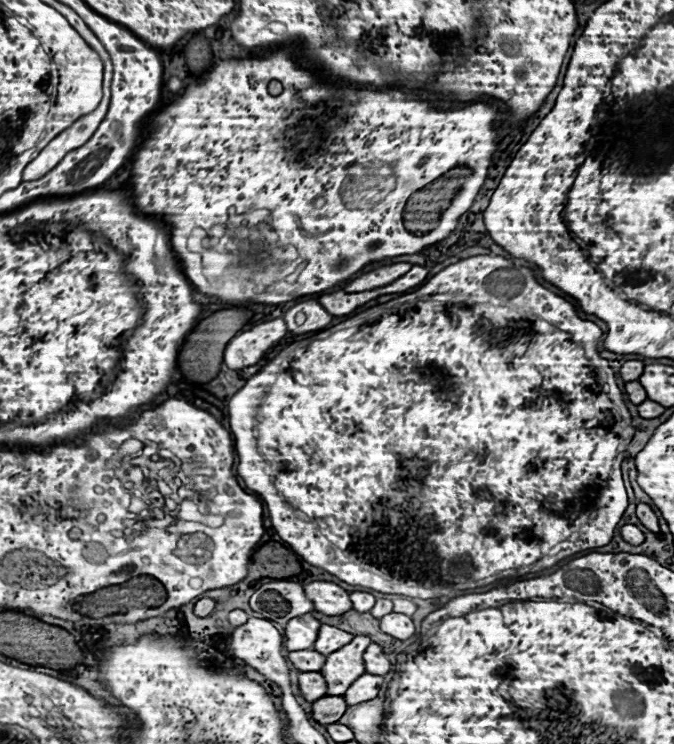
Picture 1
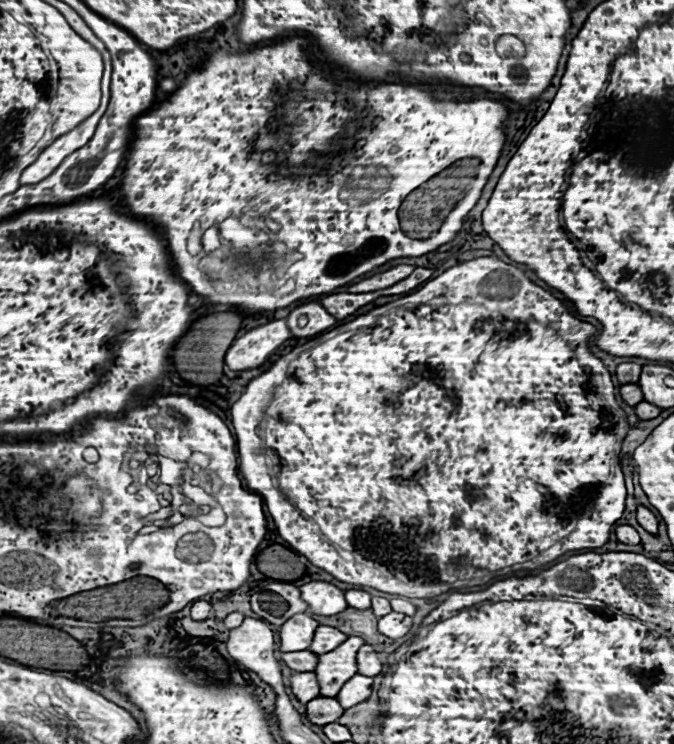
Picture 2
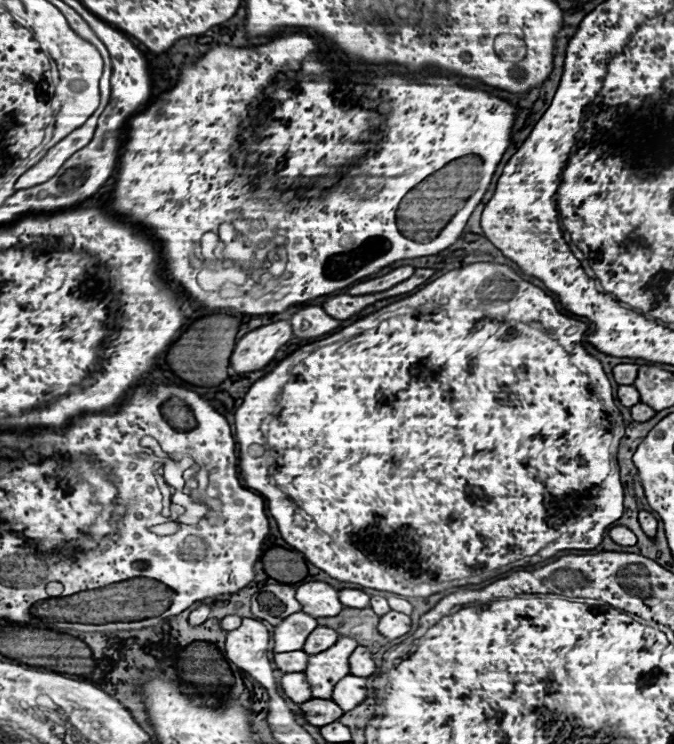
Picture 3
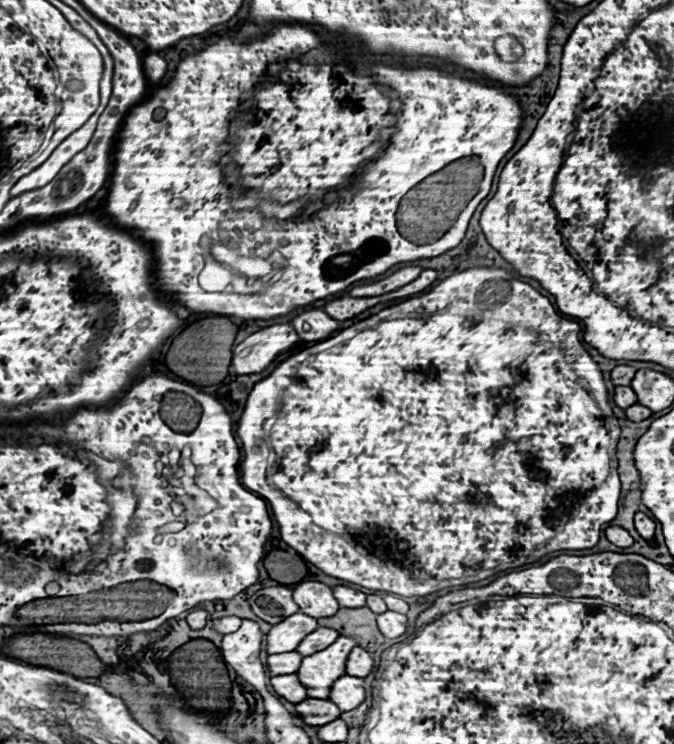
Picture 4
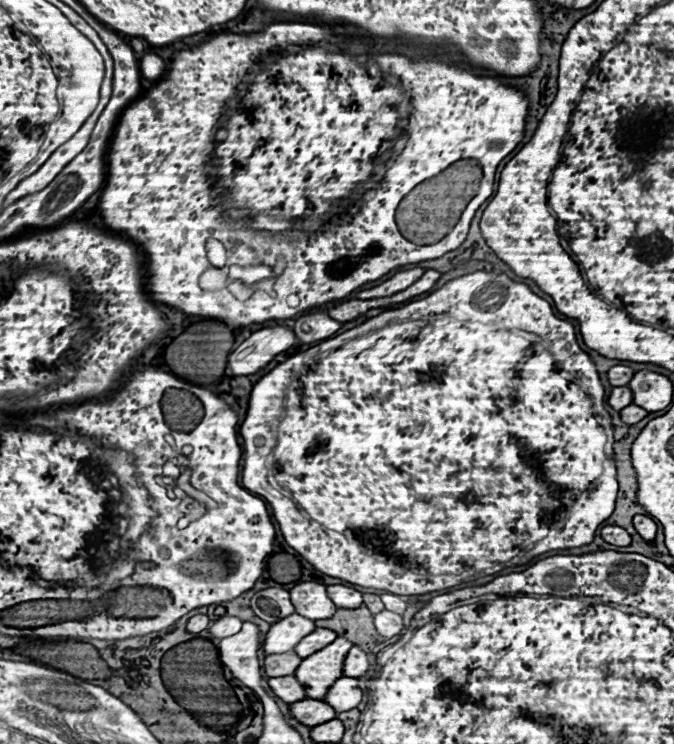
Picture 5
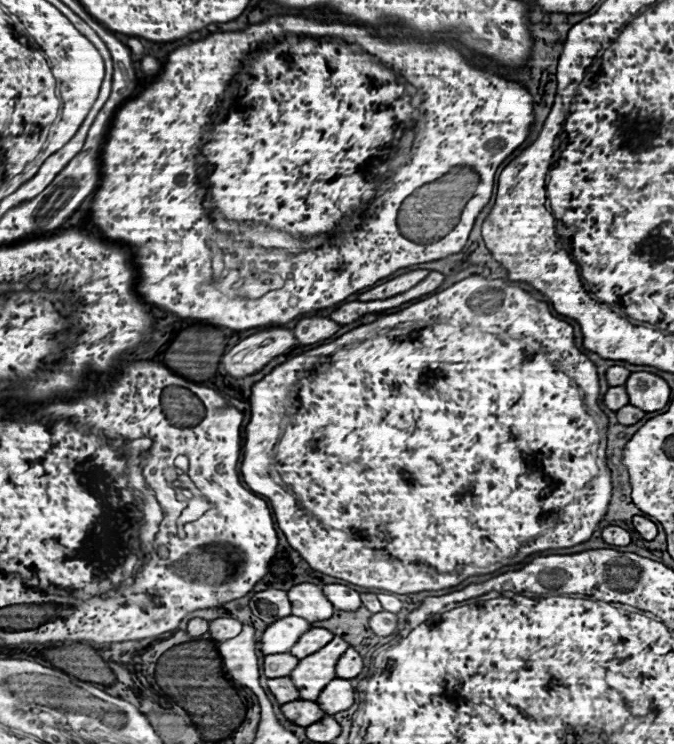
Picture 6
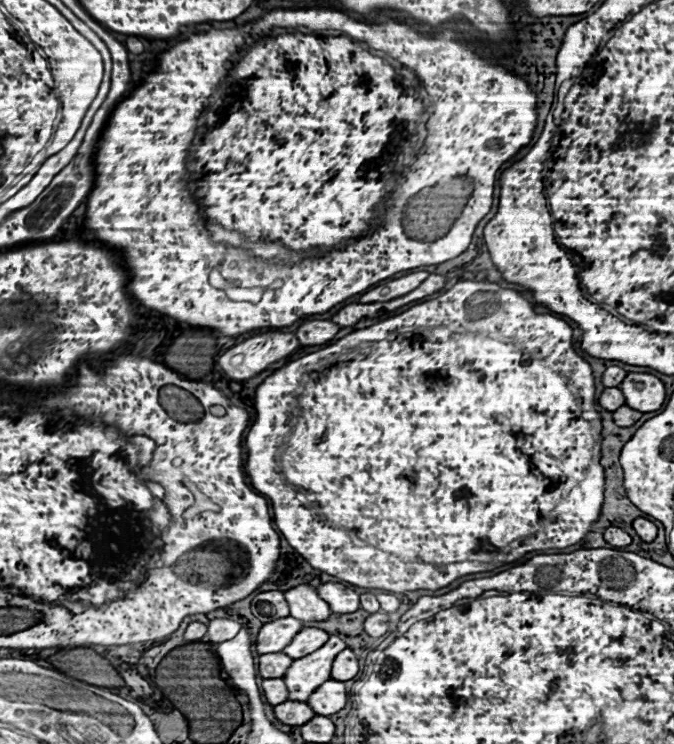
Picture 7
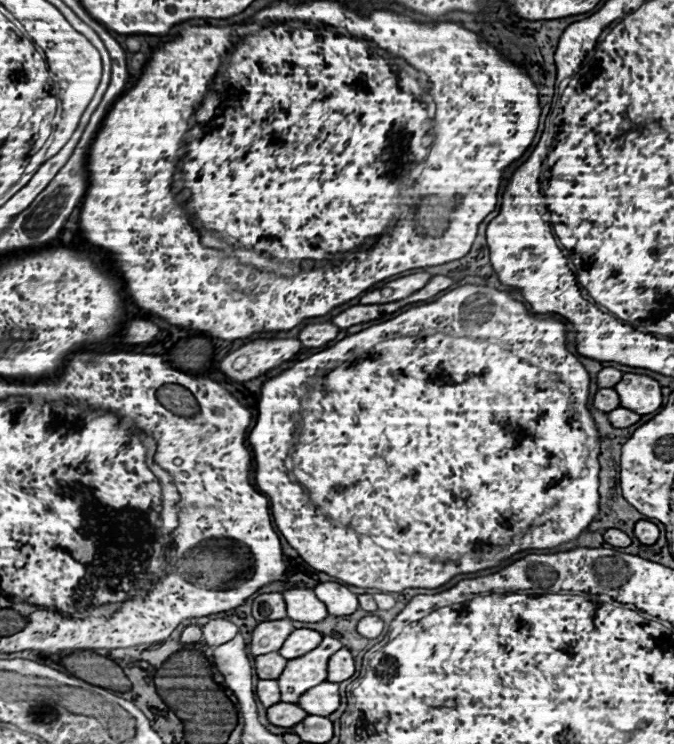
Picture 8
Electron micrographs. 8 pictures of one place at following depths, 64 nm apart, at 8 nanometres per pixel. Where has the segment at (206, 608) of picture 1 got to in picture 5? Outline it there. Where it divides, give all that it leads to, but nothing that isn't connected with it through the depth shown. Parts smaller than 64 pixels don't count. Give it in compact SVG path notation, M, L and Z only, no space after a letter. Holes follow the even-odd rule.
M196 614L196 616L192 616L190 620L188 620L188 630L190 632L194 632L194 634L198 634L198 632L202 632L202 630L206 630L208 628L208 616L206 614Z

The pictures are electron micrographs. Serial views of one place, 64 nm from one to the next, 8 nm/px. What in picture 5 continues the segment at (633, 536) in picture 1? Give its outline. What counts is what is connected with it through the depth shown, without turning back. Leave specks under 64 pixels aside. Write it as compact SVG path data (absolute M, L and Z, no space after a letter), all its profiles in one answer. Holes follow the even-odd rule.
M604 526L602 538L614 546L628 546L630 544L630 534L620 526Z

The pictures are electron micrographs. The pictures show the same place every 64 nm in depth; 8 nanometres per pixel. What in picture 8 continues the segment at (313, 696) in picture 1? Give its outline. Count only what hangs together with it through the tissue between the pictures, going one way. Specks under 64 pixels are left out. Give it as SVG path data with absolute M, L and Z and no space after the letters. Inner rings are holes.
M260 680L256 686L256 694L260 704L264 704L266 708L270 704L276 704L280 700L280 688L278 688L278 680Z

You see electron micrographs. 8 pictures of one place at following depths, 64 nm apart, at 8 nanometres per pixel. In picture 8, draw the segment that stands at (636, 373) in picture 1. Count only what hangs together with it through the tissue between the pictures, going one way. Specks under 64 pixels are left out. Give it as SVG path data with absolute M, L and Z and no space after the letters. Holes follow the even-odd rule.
M604 368L598 374L598 386L600 388L614 388L618 384L618 380L622 380L622 372L616 368Z

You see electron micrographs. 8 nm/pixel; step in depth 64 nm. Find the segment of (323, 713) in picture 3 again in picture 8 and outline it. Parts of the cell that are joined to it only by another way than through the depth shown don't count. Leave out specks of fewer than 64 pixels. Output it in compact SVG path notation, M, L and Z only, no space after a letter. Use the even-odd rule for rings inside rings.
M278 702L268 708L270 724L282 726L282 728L290 728L290 726L298 724L298 720L304 720L306 716L308 716L306 710L298 708L298 704L294 704L294 702Z

